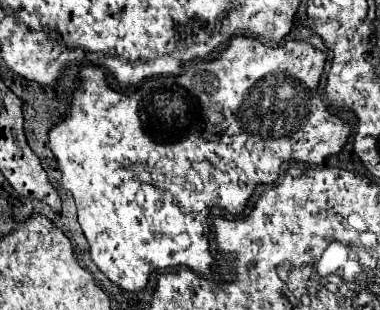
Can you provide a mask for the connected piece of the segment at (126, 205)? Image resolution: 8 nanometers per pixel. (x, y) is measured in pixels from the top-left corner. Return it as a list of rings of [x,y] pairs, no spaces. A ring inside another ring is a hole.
[[[232,37],[228,47],[220,53],[216,59],[202,59],[188,67],[182,75],[160,75],[160,77],[150,77],[146,79],[146,93],[114,93],[104,79],[104,71],[98,67],[86,67],[80,69],[82,77],[82,87],[74,93],[70,111],[66,119],[50,129],[50,141],[48,147],[52,149],[58,167],[62,169],[62,185],[74,195],[76,207],[78,207],[78,223],[88,239],[90,245],[90,257],[98,265],[98,269],[118,287],[126,291],[140,291],[150,273],[162,271],[162,269],[172,269],[172,267],[188,267],[196,273],[208,273],[212,267],[212,255],[208,251],[208,213],[210,209],[218,207],[230,215],[240,215],[246,207],[246,201],[250,199],[252,191],[256,189],[258,183],[274,183],[280,173],[280,165],[284,161],[304,161],[304,163],[322,163],[326,157],[338,153],[348,135],[350,127],[344,125],[336,115],[328,111],[324,105],[320,93],[318,93],[318,83],[322,77],[322,67],[326,61],[326,53],[314,49],[306,41],[288,41],[286,45],[270,47],[264,45],[256,39],[248,37]]]

